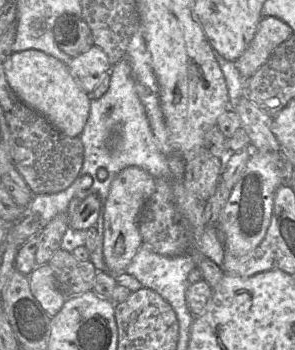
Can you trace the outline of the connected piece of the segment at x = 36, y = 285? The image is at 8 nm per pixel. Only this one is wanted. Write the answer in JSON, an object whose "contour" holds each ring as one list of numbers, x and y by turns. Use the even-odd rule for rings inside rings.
{"contour":[[50,265,36,266,28,277,34,297,50,317,55,316,62,308,66,298,57,286,54,272]]}

